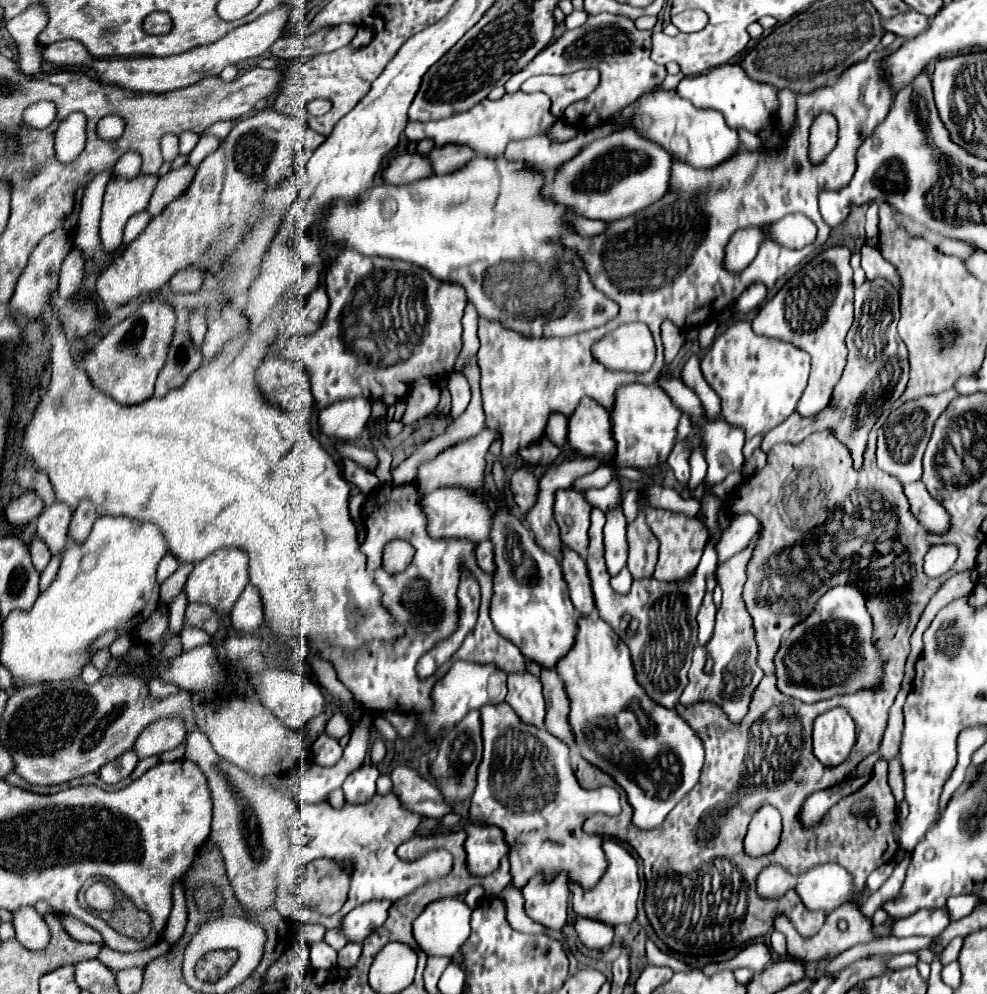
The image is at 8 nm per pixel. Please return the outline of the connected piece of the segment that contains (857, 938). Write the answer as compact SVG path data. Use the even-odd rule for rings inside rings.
M845 904L845 906L840 906L834 910L826 917L823 928L819 930L819 934L815 934L811 940L803 940L795 932L795 928L791 928L791 922L785 916L775 920L775 930L785 934L787 954L793 960L799 960L799 962L815 962L815 960L821 960L825 956L835 956L835 954L839 954L839 952L843 952L847 948L853 948L857 944L869 944L869 942L875 942L875 940L881 938L873 930L873 920L867 918L865 914L861 914L859 904Z

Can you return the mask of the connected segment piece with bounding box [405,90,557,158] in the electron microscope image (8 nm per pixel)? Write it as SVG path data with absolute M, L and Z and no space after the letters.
M519 90L513 94L505 94L499 100L489 100L489 98L481 100L475 108L461 112L459 116L451 116L447 120L409 122L405 128L405 136L413 142L431 138L435 144L463 144L477 154L483 154L487 158L497 158L503 156L509 142L547 134L555 122L557 118L551 114L551 100L547 94L541 92L525 94Z

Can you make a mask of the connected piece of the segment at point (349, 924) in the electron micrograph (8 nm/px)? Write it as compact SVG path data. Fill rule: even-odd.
M371 900L359 908L353 908L353 912L347 914L347 920L343 920L343 934L351 942L363 942L363 938L387 920L389 906L391 900Z

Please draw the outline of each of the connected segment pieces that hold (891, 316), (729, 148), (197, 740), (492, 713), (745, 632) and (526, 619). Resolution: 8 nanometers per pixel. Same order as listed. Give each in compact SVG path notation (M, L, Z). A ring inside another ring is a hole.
M865 280L855 288L855 320L847 332L845 344L849 350L847 366L841 380L835 384L827 410L817 416L801 418L793 412L783 424L767 432L763 438L763 450L769 452L779 442L799 444L807 436L819 430L833 430L837 440L853 444L853 422L877 422L877 418L891 408L891 404L903 394L907 384L907 348L899 344L897 320L899 320L899 296L889 280Z
M651 88L649 92L639 96L635 100L635 104L629 104L623 110L615 112L609 118L609 122L617 124L621 128L625 128L625 126L635 128L641 136L663 146L663 150L667 150L667 152L671 150L671 138L675 134L683 134L689 142L689 150L687 150L683 160L687 164L691 164L693 168L713 168L713 166L721 164L723 160L731 158L731 154L735 154L739 144L741 144L737 138L737 132L725 124L721 112L695 108L689 100L681 98L677 94L677 90Z
M193 730L187 736L187 752L185 758L195 762L209 784L211 800L213 800L213 826L211 840L219 846L227 876L235 890L237 900L245 910L265 910L275 902L275 874L287 854L285 846L285 824L291 814L291 800L281 794L277 788L263 784L251 778L245 770L235 764L219 758L213 752L207 736L199 730Z
M493 704L481 708L481 726L485 752L477 770L477 788L471 798L469 816L473 820L485 820L487 824L499 826L505 832L513 884L517 888L523 888L529 878L537 874L543 874L545 880L553 880L555 874L565 872L571 886L579 884L581 888L593 888L605 876L609 864L603 850L603 836L585 834L581 830L581 824L585 820L585 814L619 814L619 792L611 786L601 786L597 790L581 788L569 764L569 746L563 740L551 736L547 730L521 722L519 716L515 716L515 712L509 708L509 704Z
M753 536L749 546L729 558L727 562L719 564L715 578L719 588L723 590L723 602L717 612L717 624L711 642L707 644L707 652L697 648L693 654L693 664L689 668L689 684L681 694L681 704L693 704L699 700L709 700L719 704L725 712L747 712L751 692L759 684L763 670L757 664L757 642L755 642L755 628L753 618L747 612L743 602L743 586L747 582L747 564L753 556L753 550L759 542L759 536Z
M489 500L489 506L493 508L493 526L489 538L495 554L489 616L495 624L495 630L501 636L507 636L507 640L513 640L527 660L555 668L557 660L565 656L573 644L575 620L579 616L569 600L561 566L555 558L543 552L539 544L535 544L533 534L505 502Z

